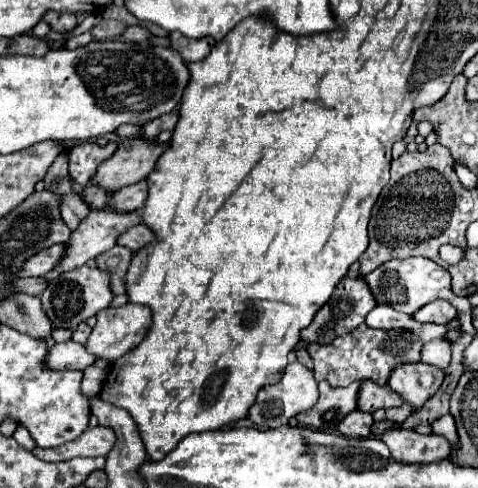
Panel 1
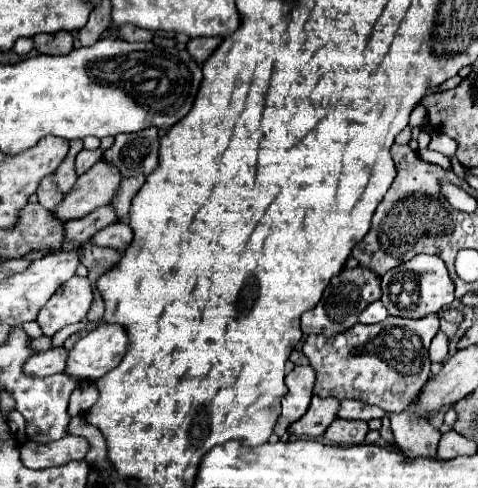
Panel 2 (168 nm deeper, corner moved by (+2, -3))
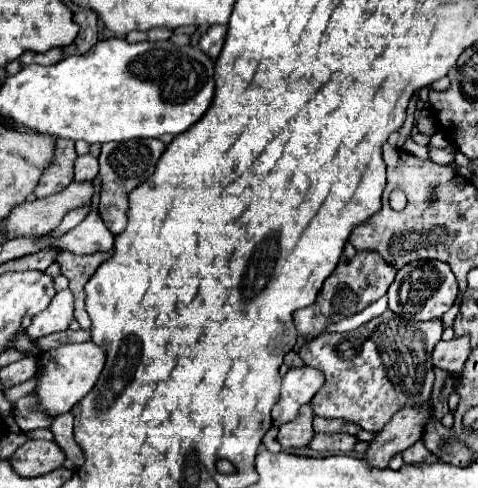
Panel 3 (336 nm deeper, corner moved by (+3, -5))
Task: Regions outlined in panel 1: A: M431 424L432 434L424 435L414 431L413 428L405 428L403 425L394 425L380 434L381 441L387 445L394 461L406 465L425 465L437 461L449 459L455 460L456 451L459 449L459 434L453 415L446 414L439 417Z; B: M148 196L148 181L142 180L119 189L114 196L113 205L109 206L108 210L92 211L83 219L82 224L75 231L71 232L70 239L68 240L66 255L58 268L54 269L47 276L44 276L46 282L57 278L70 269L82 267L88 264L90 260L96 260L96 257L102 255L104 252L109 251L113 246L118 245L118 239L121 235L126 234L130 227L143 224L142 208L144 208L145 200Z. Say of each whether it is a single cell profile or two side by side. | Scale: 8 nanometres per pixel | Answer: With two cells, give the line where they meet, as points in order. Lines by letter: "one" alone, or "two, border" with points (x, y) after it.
A: two, border (432, 434), (441, 435), (449, 443), (451, 452), (448, 458)
B: two, border (108, 210), (128, 211), (138, 209), (140, 211)

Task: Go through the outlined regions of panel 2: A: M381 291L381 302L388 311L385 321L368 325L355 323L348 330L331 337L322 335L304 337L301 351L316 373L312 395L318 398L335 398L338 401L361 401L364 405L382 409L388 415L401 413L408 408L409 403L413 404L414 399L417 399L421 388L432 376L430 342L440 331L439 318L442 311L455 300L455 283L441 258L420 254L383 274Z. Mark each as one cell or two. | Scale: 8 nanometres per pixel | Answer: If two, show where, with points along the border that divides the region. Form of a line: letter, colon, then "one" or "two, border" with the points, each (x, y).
A: two, border (440, 314), (438, 312), (431, 312), (419, 318), (388, 315)

